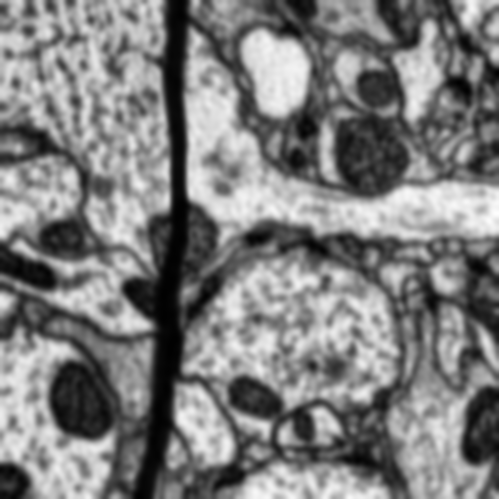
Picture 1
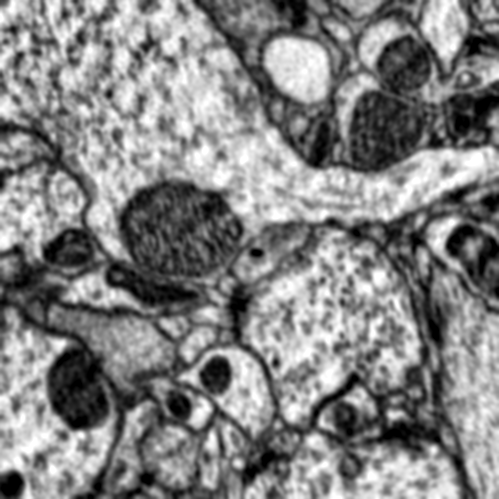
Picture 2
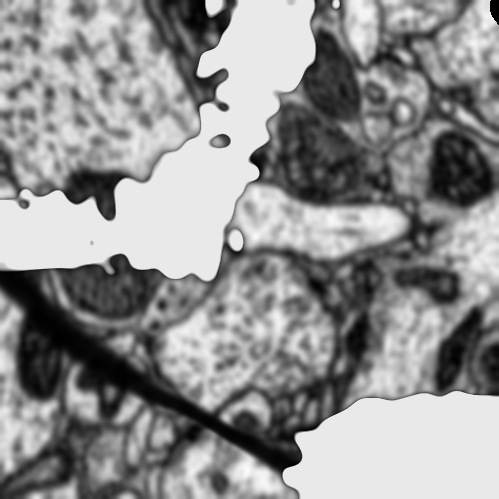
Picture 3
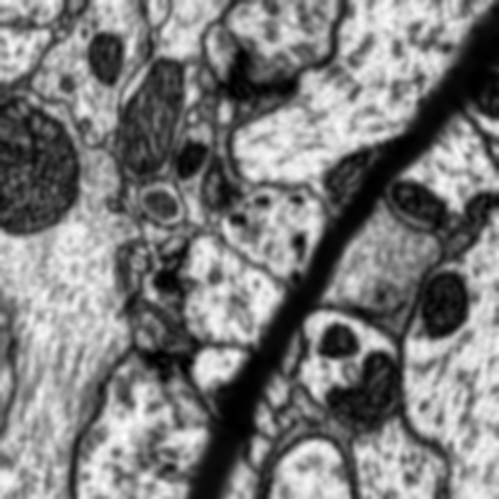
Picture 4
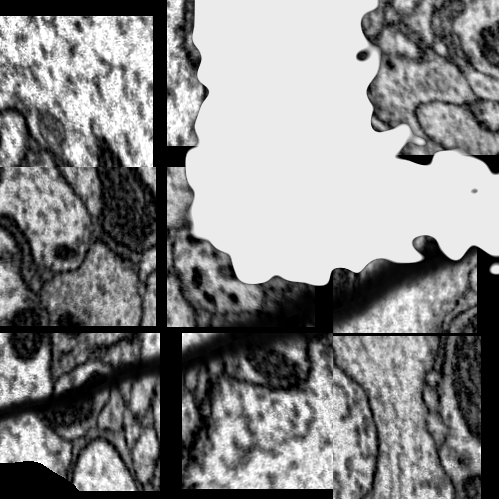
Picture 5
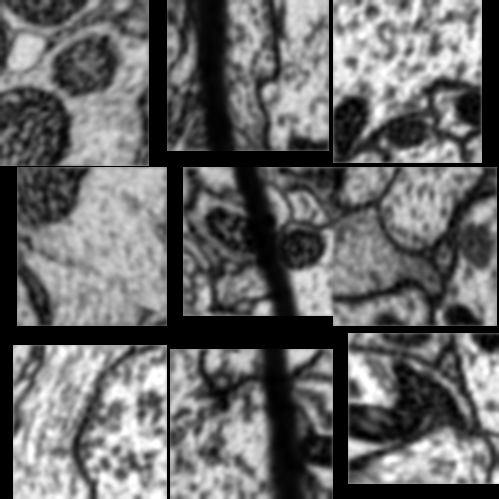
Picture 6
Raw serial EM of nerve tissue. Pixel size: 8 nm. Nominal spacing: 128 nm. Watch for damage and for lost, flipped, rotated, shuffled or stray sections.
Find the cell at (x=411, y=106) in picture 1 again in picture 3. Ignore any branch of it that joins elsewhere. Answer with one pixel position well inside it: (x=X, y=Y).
(x=361, y=18)

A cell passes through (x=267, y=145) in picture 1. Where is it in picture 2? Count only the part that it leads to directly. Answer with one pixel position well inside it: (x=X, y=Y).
(x=298, y=129)

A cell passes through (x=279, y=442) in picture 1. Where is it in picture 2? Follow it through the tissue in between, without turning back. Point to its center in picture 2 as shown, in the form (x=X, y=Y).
(x=348, y=414)

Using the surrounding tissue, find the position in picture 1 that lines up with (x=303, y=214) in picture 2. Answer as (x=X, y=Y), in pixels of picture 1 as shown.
(x=271, y=217)

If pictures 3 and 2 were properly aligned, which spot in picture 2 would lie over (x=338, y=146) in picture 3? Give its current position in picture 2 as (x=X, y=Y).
(x=400, y=109)

